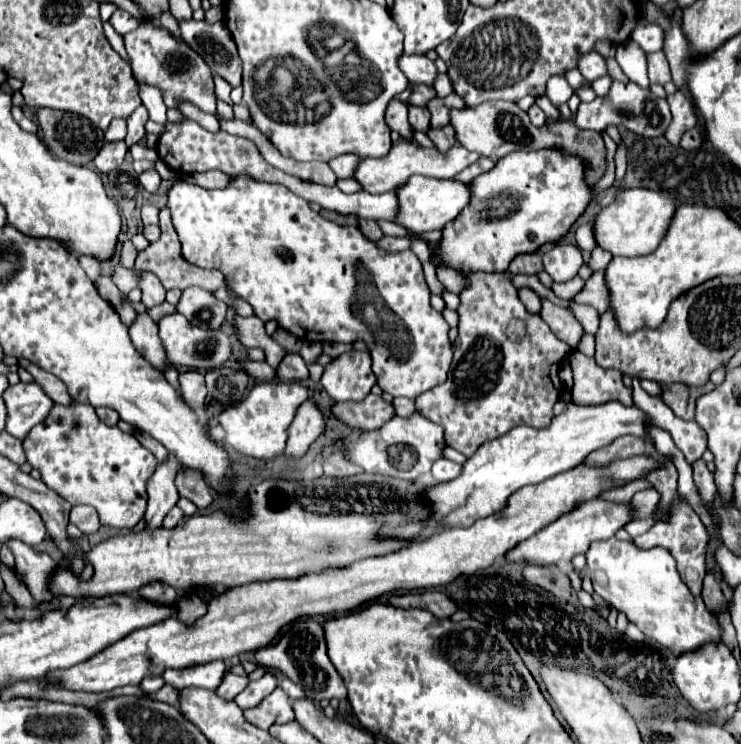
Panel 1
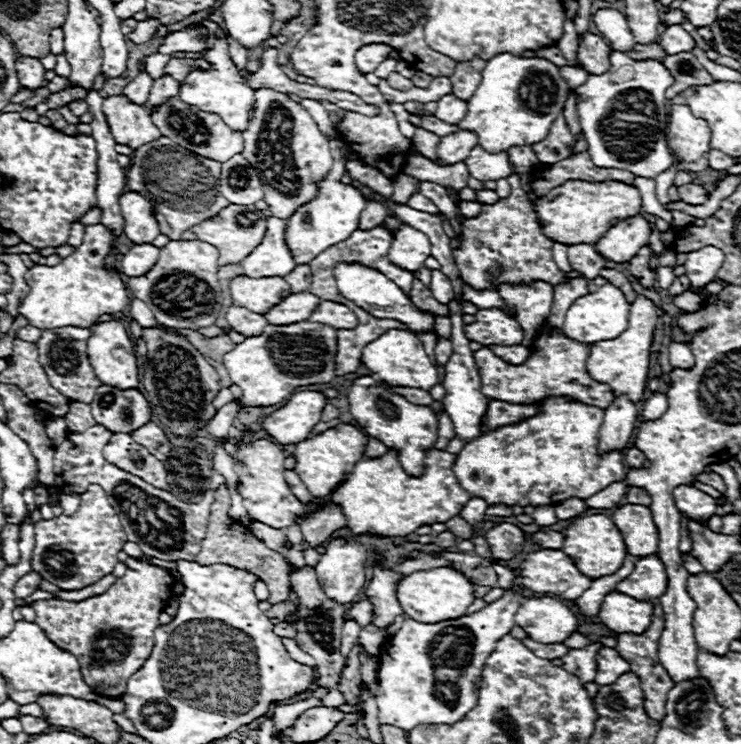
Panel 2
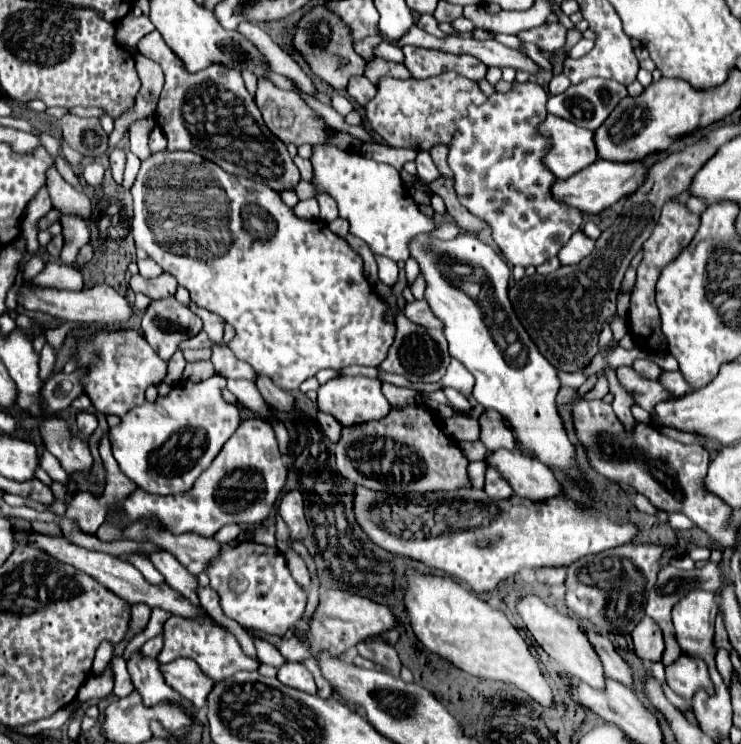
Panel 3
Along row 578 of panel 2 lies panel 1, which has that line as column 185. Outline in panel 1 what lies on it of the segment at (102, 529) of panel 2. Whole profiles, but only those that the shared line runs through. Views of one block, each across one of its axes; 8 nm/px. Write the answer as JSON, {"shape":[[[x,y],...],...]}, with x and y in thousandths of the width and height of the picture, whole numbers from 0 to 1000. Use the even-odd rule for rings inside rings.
{"shape":[[[194,30],[181,43],[167,46],[167,59],[170,59],[173,75],[178,78],[181,99],[205,116],[213,116],[221,126],[221,137],[227,145],[238,145],[240,137],[254,134],[265,140],[270,148],[291,153],[291,126],[289,126],[286,97],[278,89],[278,83],[273,83],[273,78],[267,78],[267,73],[256,67],[256,62],[235,54],[227,46],[227,40],[208,35],[205,30]]]}

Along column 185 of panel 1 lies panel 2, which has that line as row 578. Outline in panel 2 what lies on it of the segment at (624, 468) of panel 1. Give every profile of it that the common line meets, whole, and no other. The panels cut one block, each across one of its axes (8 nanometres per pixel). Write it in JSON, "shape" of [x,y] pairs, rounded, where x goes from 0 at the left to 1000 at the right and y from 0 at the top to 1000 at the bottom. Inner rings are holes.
{"shape":[[[877,745],[856,755],[853,772],[834,782],[831,793],[866,809],[877,809],[891,804],[899,796],[899,788],[901,788],[899,763],[888,745]]]}

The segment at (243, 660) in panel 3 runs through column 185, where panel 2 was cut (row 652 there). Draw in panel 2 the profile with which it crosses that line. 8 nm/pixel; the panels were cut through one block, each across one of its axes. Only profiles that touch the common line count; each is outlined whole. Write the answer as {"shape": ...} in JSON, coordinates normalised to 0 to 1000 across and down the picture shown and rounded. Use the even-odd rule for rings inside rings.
{"shape":[[[883,812],[883,828],[880,828],[880,839],[877,839],[877,847],[872,847],[872,852],[837,852],[834,855],[834,866],[831,866],[831,874],[839,884],[845,884],[845,890],[850,892],[850,901],[858,903],[864,911],[866,911],[866,927],[872,933],[872,960],[877,960],[877,965],[883,968],[893,968],[896,965],[896,946],[899,946],[899,935],[901,930],[910,925],[910,917],[904,914],[904,909],[899,906],[899,901],[893,898],[891,887],[888,887],[888,860],[891,860],[891,852],[893,852],[893,844],[896,844],[896,828],[893,828],[893,817],[891,812]]]}

